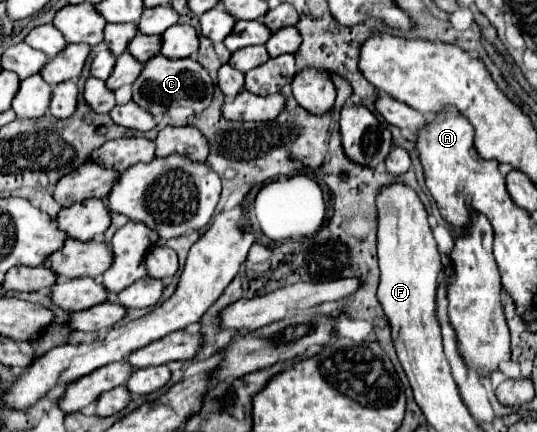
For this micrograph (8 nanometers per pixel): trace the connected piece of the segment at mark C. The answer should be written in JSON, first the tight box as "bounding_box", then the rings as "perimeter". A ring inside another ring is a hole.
{"bounding_box":[133,55,215,119],"perimeter":[[[157,55],[145,63],[143,73],[133,83],[133,101],[139,107],[147,109],[157,119],[161,119],[169,107],[177,107],[177,105],[191,107],[195,113],[201,113],[211,105],[213,93],[215,93],[215,81],[209,77],[205,67],[193,57],[169,59],[169,57]]]}

